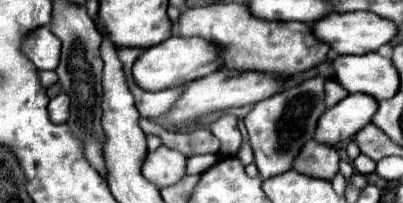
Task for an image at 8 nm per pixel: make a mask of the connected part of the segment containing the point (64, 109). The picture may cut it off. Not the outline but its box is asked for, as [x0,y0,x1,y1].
[48,93,70,123]

